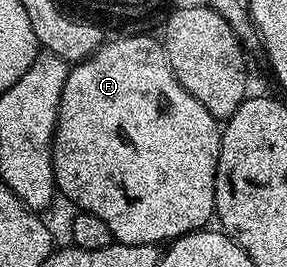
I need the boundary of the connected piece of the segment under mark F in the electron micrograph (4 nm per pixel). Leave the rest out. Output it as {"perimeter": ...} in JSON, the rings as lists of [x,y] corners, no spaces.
{"perimeter":[[[116,37],[105,40],[104,44],[94,53],[88,54],[83,61],[73,64],[68,70],[68,78],[66,79],[66,87],[62,91],[62,99],[60,100],[60,110],[56,116],[56,133],[52,137],[52,166],[54,167],[54,175],[56,176],[56,188],[61,194],[65,193],[70,200],[77,206],[77,210],[89,213],[90,215],[98,215],[98,219],[106,219],[106,227],[110,227],[113,242],[121,245],[154,245],[159,246],[160,241],[163,243],[171,243],[177,237],[185,237],[188,233],[197,232],[209,224],[213,220],[216,212],[216,168],[218,167],[218,155],[220,154],[220,135],[222,129],[218,124],[217,118],[210,115],[210,111],[206,111],[206,107],[202,107],[202,103],[198,103],[198,99],[194,99],[194,95],[190,95],[190,91],[186,91],[178,83],[178,79],[174,75],[174,71],[168,62],[168,56],[164,50],[163,44],[159,40],[156,41],[152,37]]]}

